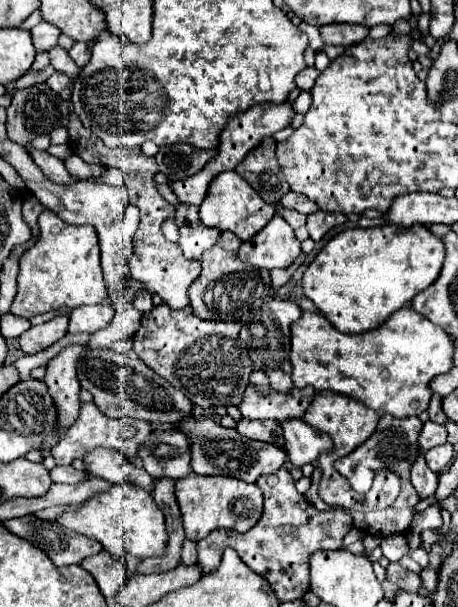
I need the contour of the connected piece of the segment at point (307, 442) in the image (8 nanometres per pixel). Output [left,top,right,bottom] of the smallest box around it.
[281,420,333,466]

